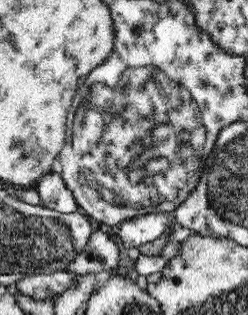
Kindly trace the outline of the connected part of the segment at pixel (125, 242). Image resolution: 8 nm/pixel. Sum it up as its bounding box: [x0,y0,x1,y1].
[118,214,171,248]

